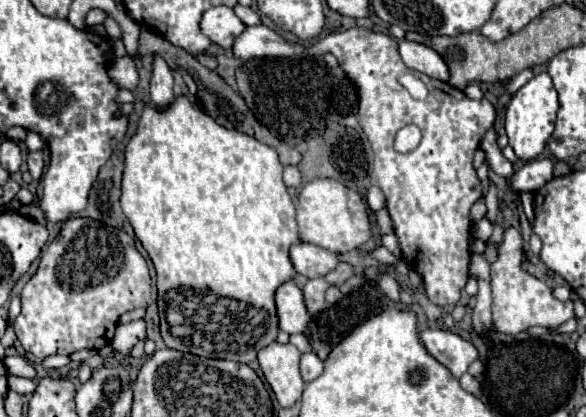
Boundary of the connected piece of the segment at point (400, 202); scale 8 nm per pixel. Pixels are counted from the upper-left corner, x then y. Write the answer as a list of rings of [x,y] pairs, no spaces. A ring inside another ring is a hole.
[[[264,24],[248,26],[234,42],[232,52],[242,60],[258,56],[322,56],[328,52],[336,56],[340,68],[356,84],[360,94],[358,124],[374,150],[372,184],[382,188],[386,196],[386,208],[394,222],[402,256],[410,268],[422,274],[430,302],[442,308],[454,306],[468,280],[472,238],[470,206],[482,198],[482,184],[472,166],[472,156],[484,132],[494,124],[494,106],[486,98],[472,100],[444,82],[436,80],[434,84],[426,74],[416,76],[428,86],[428,96],[424,100],[414,100],[398,82],[398,76],[410,70],[398,56],[396,40],[386,32],[374,32],[360,26],[332,32],[308,46],[290,44]],[[406,124],[416,124],[422,132],[416,158],[414,152],[398,154],[394,150],[394,136]]]

